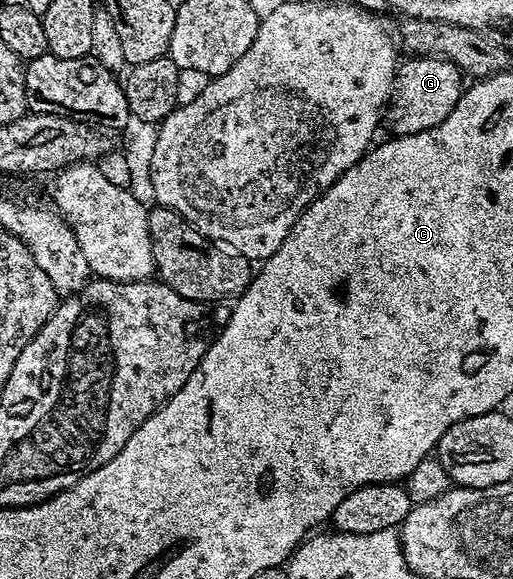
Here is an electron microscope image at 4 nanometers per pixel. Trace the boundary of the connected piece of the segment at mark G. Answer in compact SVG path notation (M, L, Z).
M410 56L399 65L394 75L394 85L390 92L390 101L384 111L385 125L390 125L389 133L397 136L399 134L415 134L424 132L428 128L436 128L436 124L443 122L456 108L464 89L464 75L456 64L452 64L447 58L441 56Z

